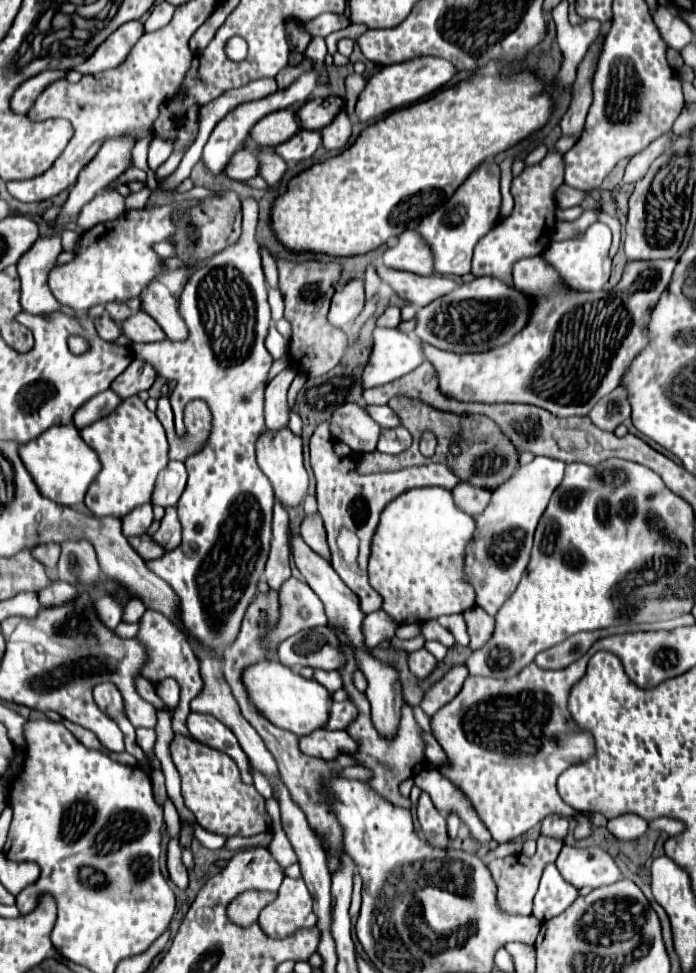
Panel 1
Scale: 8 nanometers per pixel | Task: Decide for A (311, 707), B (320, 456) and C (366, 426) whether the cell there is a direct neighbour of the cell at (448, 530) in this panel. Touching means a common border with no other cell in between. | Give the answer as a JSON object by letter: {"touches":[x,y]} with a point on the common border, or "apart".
{"A":"apart","B":{"touches":[379,519]},"C":"apart"}

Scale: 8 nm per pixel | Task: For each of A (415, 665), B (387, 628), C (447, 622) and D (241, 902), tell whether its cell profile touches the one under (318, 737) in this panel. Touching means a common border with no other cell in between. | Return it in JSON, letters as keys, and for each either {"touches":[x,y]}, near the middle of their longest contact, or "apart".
{"A":"apart","B":"apart","C":"apart","D":"apart"}

